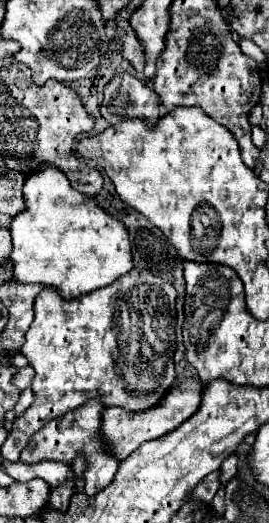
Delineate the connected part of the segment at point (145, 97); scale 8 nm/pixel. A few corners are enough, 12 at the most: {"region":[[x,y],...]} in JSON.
{"region":[[121,71],[105,85],[101,115],[115,125],[165,115],[147,81]]}

